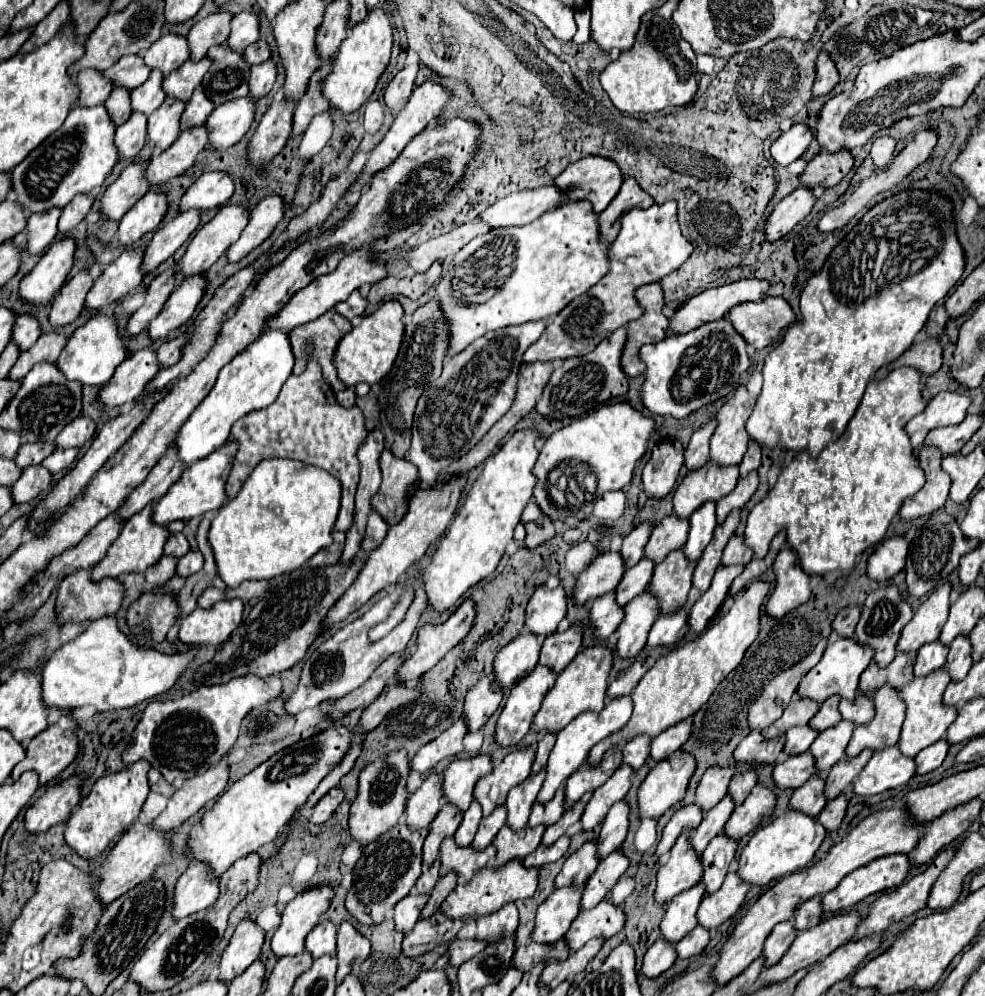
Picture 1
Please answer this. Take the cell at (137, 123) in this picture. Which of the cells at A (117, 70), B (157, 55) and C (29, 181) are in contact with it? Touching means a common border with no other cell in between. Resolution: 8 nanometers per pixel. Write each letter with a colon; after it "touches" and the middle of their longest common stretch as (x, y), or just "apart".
A: apart
B: apart
C: touches (115, 144)

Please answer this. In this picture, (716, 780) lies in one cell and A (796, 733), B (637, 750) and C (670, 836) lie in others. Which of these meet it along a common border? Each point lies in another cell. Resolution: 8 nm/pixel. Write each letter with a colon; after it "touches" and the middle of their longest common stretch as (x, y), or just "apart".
A: apart
B: apart
C: touches (699, 806)

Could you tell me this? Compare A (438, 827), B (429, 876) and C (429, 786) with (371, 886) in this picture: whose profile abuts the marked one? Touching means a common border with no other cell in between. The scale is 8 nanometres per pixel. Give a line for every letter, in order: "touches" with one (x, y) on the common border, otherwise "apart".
A: touches (422, 847)
B: touches (417, 878)
C: touches (412, 827)

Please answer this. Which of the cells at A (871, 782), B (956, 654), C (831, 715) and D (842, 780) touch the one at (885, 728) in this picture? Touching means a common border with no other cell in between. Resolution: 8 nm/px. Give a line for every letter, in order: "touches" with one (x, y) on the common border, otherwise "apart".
A: touches (886, 746)
B: apart
C: apart
D: touches (860, 752)

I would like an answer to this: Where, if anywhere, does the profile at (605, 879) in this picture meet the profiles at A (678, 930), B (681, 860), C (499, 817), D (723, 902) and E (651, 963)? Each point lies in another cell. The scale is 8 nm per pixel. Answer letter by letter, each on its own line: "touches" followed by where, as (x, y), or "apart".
A: apart
B: apart
C: apart
D: apart
E: apart

